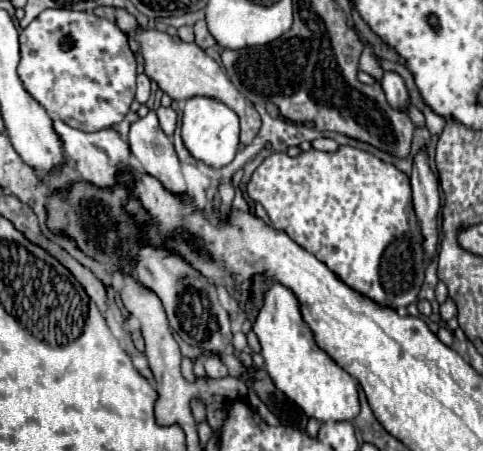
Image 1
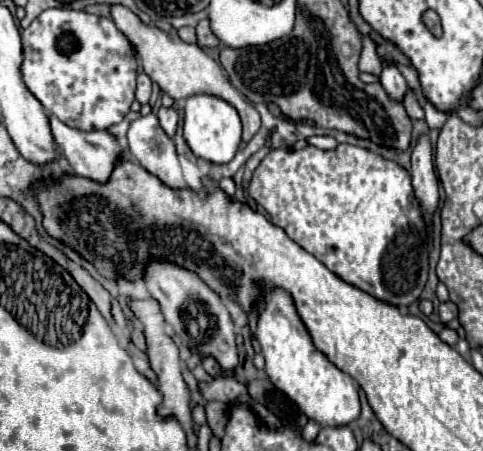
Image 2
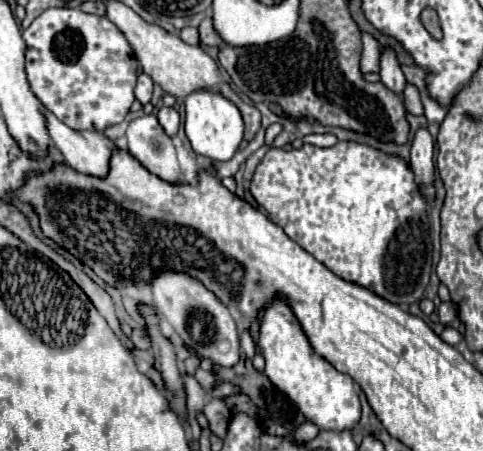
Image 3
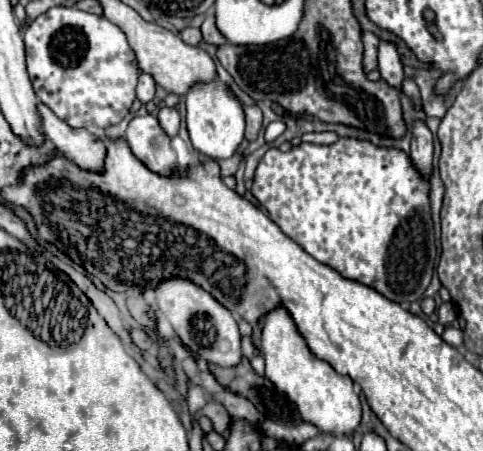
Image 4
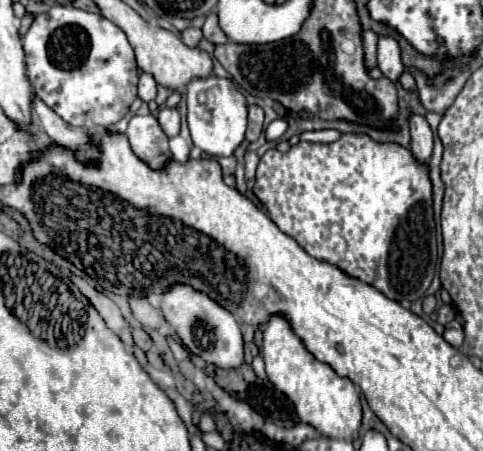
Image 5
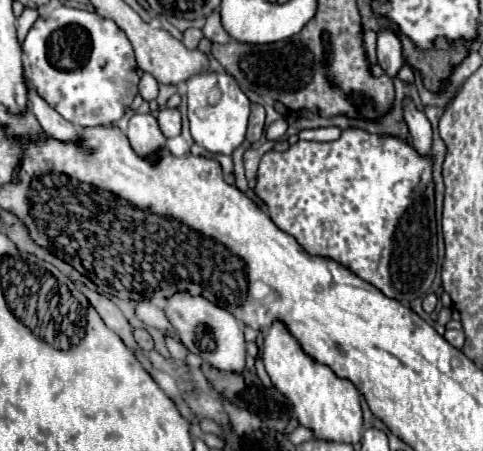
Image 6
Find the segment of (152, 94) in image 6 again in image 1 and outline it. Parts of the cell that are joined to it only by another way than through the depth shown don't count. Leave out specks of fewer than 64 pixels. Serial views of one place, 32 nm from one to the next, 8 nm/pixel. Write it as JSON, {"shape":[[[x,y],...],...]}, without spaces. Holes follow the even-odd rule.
{"shape":[[[138,74],[138,88],[136,88],[136,100],[140,104],[146,104],[150,98],[150,78],[146,74]]]}

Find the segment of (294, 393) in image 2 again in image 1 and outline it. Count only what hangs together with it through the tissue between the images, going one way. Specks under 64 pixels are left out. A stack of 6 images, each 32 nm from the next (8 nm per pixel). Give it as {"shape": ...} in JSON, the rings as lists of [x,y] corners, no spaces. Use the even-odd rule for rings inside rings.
{"shape":[[[278,282],[268,284],[268,290],[264,294],[264,306],[260,308],[256,322],[254,322],[254,332],[262,346],[262,356],[266,360],[268,376],[272,378],[272,382],[276,384],[278,390],[282,390],[292,402],[296,402],[304,410],[304,414],[308,418],[316,418],[318,422],[326,424],[326,422],[336,422],[336,420],[354,420],[358,416],[360,402],[358,402],[356,380],[348,372],[344,372],[324,350],[320,350],[316,346],[310,328],[302,320],[298,300],[290,288],[278,284]]]}

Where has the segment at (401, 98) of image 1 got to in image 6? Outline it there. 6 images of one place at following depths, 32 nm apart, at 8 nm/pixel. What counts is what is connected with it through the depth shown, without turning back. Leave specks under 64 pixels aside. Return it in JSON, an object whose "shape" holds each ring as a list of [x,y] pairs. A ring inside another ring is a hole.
{"shape":[[[390,28],[378,32],[378,62],[388,76],[396,76],[402,66],[402,44]]]}

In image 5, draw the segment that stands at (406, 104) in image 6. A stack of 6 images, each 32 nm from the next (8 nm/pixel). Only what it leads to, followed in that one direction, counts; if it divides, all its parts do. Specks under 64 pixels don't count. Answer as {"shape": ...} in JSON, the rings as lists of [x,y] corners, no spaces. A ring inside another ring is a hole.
{"shape":[[[410,114],[408,124],[410,124],[410,136],[412,136],[410,148],[412,148],[414,156],[418,160],[422,160],[422,162],[428,162],[430,154],[432,154],[432,130],[430,130],[430,124],[420,114]]]}

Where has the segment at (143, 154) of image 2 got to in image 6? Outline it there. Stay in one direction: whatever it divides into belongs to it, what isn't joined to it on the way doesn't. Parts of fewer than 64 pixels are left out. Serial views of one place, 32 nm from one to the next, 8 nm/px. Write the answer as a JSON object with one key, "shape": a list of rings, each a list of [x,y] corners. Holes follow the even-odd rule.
{"shape":[[[134,114],[128,122],[126,136],[140,156],[150,156],[152,152],[166,146],[166,138],[162,136],[158,122],[152,114]]]}

